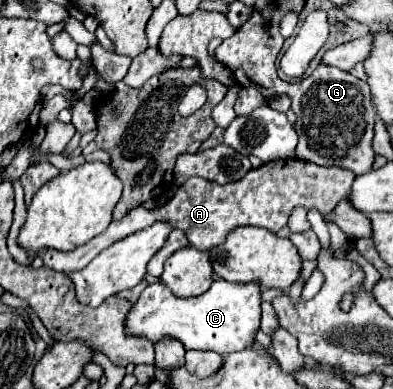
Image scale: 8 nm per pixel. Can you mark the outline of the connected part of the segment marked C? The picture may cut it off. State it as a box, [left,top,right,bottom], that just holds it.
[125,279,261,355]

